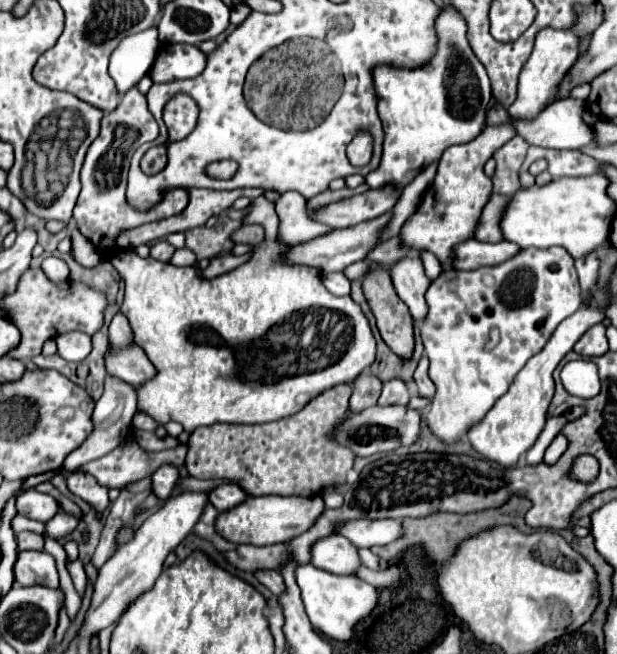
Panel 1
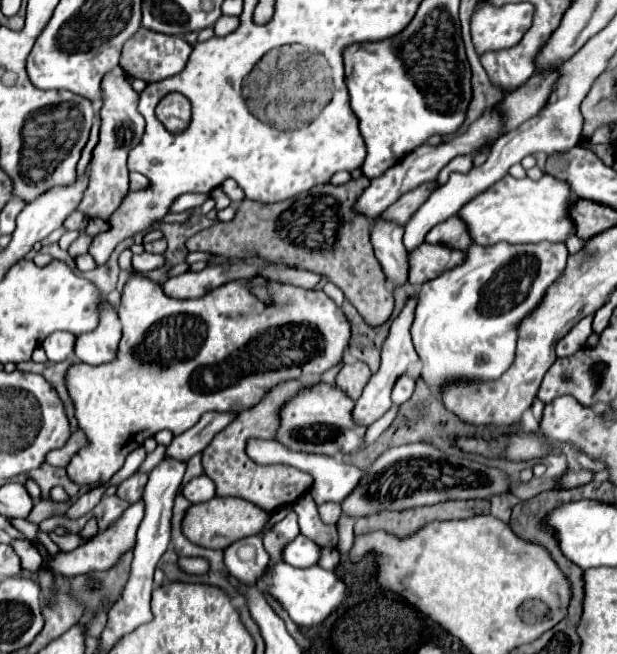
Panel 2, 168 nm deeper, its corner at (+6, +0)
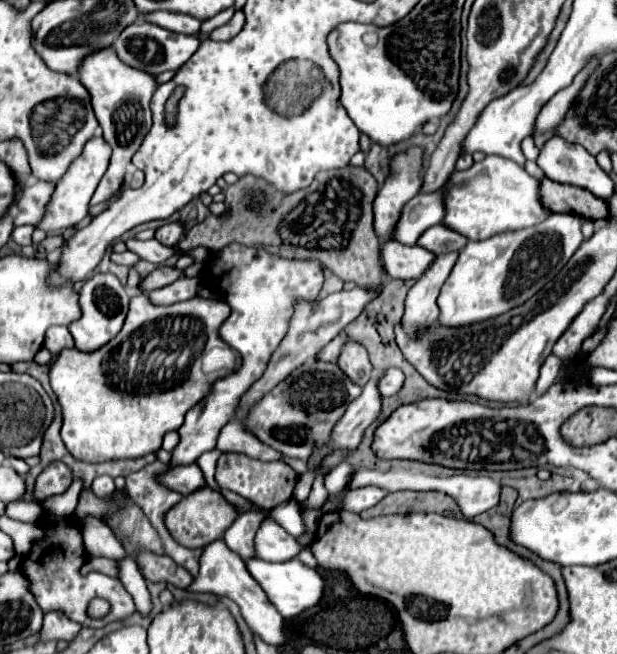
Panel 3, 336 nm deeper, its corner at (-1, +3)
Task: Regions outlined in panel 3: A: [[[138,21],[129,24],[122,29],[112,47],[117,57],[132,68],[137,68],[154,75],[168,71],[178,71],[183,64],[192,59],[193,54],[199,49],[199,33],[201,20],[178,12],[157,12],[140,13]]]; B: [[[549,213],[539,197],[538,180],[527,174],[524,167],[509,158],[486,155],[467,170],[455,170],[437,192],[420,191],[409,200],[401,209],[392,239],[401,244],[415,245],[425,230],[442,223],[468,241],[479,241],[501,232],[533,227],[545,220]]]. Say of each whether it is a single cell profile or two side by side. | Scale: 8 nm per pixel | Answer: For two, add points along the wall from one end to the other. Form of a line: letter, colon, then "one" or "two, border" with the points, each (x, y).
A: two, border (139, 20), (149, 21), (173, 31), (197, 35)
B: two, border (442, 189), (444, 214), (440, 220), (441, 222)

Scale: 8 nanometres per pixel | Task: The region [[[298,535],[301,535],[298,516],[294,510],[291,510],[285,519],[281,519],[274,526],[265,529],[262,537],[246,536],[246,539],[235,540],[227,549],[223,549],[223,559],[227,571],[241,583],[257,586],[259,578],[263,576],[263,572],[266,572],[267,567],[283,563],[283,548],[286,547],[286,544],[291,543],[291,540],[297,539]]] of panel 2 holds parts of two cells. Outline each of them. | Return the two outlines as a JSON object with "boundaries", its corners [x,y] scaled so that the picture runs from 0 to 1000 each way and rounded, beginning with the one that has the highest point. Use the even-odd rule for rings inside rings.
{"boundaries":[[[[472,780],[462,794],[429,809],[425,823],[429,843],[438,850],[438,864],[459,861],[459,838],[464,836],[464,832],[472,830],[472,826],[481,824],[483,818],[488,818],[486,806],[481,784],[476,780]]],[[[399,820],[361,839],[363,861],[378,884],[394,893],[417,896],[418,887],[438,867],[434,844],[423,820]]]]}

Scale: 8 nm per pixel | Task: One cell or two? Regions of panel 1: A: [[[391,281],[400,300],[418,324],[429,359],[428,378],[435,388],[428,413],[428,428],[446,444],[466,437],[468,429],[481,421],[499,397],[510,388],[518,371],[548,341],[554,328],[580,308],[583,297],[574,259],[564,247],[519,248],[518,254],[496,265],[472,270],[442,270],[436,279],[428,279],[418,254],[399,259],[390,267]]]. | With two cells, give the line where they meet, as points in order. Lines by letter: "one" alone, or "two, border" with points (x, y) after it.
A: two, border (431, 280), (424, 295), (426, 313), (417, 323)

